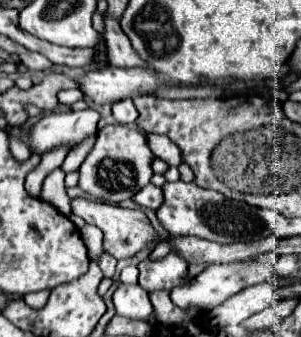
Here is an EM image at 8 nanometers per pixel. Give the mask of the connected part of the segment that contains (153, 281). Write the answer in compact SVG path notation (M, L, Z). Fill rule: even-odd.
M170 252L168 256L164 256L162 260L156 260L156 262L140 262L138 264L140 268L140 286L148 292L156 292L156 290L170 290L178 284L184 284L186 278L186 262Z

